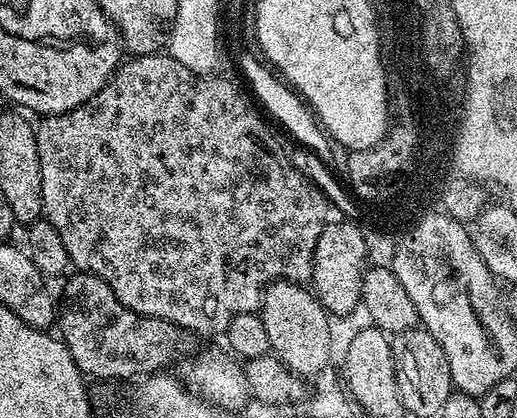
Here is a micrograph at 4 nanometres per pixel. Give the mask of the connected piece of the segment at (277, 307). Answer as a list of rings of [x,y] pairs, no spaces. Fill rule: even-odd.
[[[272,282],[260,300],[258,313],[266,328],[271,353],[279,358],[285,368],[304,380],[311,374],[319,375],[323,371],[328,344],[333,340],[334,332],[328,327],[328,311],[321,306],[311,289],[298,282]]]

